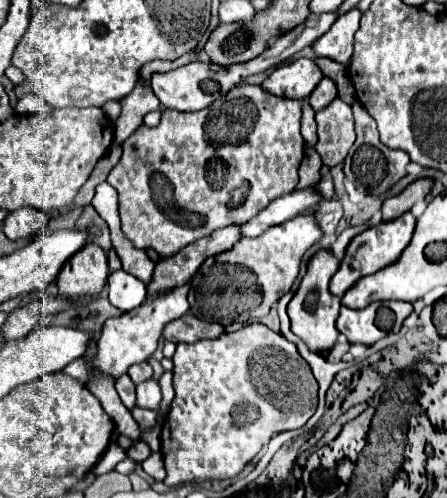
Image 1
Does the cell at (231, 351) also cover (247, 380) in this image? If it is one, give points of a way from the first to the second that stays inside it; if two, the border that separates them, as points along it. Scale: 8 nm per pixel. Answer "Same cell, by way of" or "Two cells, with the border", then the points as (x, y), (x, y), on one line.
Same cell, by way of (241, 364)

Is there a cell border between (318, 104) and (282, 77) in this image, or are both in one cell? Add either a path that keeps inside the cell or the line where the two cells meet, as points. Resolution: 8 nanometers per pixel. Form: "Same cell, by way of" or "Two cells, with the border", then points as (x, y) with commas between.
Two cells, with the border (308, 99), (311, 95), (311, 92), (315, 91), (315, 88), (317, 88), (319, 82), (321, 82), (321, 80), (324, 77)

